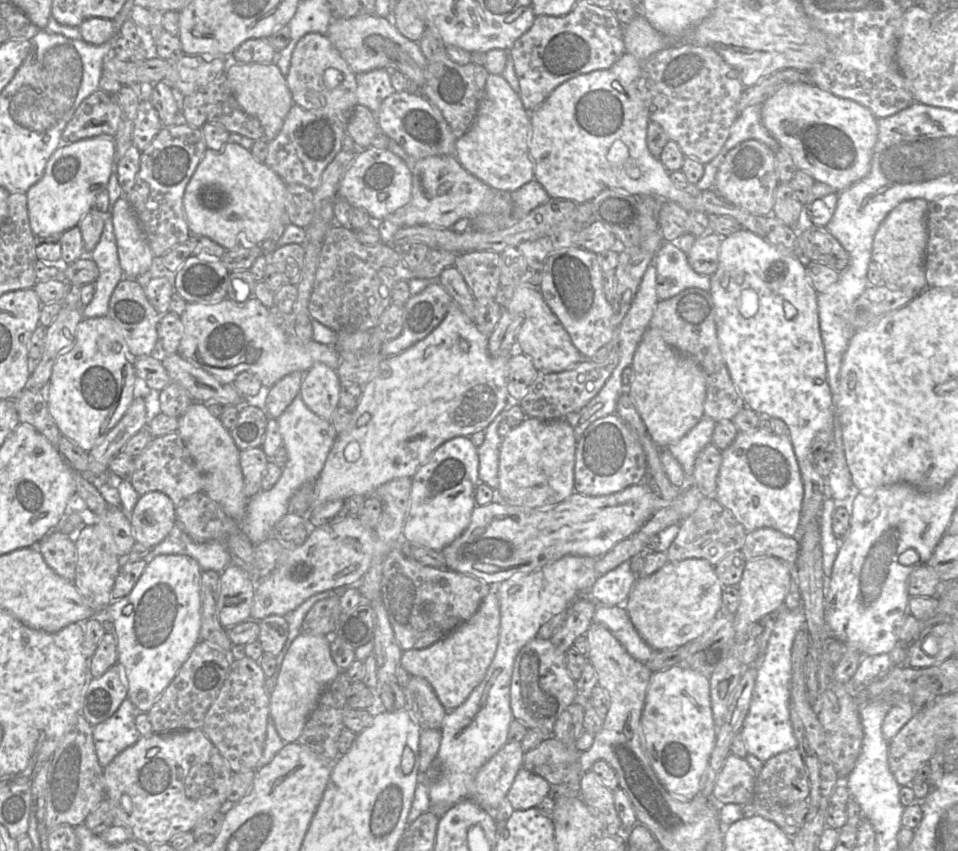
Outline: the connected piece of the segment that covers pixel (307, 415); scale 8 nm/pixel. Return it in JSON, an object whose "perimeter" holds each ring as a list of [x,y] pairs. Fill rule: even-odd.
{"perimeter":[[[300,395],[276,419],[283,439],[283,446],[288,453],[288,460],[282,468],[277,483],[267,491],[260,491],[248,499],[245,517],[239,522],[240,529],[254,544],[272,536],[276,523],[289,513],[289,502],[294,493],[306,483],[314,483],[322,471],[328,453],[337,433],[331,422],[312,412]]]}

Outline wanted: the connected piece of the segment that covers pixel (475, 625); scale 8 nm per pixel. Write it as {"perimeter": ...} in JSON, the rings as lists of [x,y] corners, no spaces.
{"perimeter":[[[491,586],[491,591],[469,620],[427,648],[403,651],[400,664],[410,675],[429,682],[447,712],[454,710],[467,700],[484,679],[497,649],[499,630],[500,604]]]}

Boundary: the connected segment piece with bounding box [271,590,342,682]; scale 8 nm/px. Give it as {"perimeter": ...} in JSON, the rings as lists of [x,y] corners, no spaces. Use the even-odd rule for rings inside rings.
{"perimeter":[[[328,590],[324,592],[317,593],[308,599],[306,599],[301,605],[299,605],[296,609],[289,612],[287,615],[285,615],[285,618],[288,622],[288,637],[285,642],[285,645],[279,655],[276,656],[276,670],[275,673],[271,676],[271,678],[277,682],[278,675],[280,672],[280,668],[282,665],[282,662],[284,660],[284,657],[286,653],[288,652],[288,649],[290,648],[292,642],[294,639],[297,638],[297,636],[302,631],[302,623],[304,621],[304,618],[306,614],[309,612],[311,607],[319,600],[334,596],[341,593],[342,590]]]}

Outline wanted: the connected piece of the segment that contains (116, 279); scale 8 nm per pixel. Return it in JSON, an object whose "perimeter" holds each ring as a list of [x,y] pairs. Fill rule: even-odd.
{"perimeter":[[[105,214],[102,235],[90,257],[96,263],[99,275],[94,282],[95,293],[91,302],[82,307],[84,318],[106,316],[111,295],[123,279],[111,214]]]}

